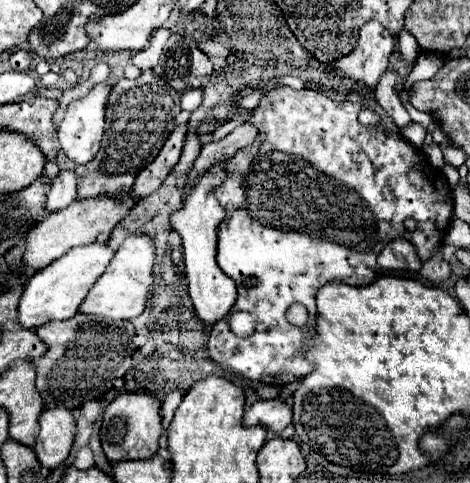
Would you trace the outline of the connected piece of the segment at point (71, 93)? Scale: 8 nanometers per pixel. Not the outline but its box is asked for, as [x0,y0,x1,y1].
[54,80,94,128]

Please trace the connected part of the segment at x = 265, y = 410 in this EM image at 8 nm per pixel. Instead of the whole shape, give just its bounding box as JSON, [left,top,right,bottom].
[242,400,292,434]

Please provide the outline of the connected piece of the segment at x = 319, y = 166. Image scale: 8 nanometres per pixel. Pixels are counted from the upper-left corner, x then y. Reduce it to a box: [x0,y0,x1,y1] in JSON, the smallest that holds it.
[204,86,452,386]

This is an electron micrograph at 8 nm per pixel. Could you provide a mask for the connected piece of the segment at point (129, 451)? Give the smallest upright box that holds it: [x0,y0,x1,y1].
[100,392,162,462]

